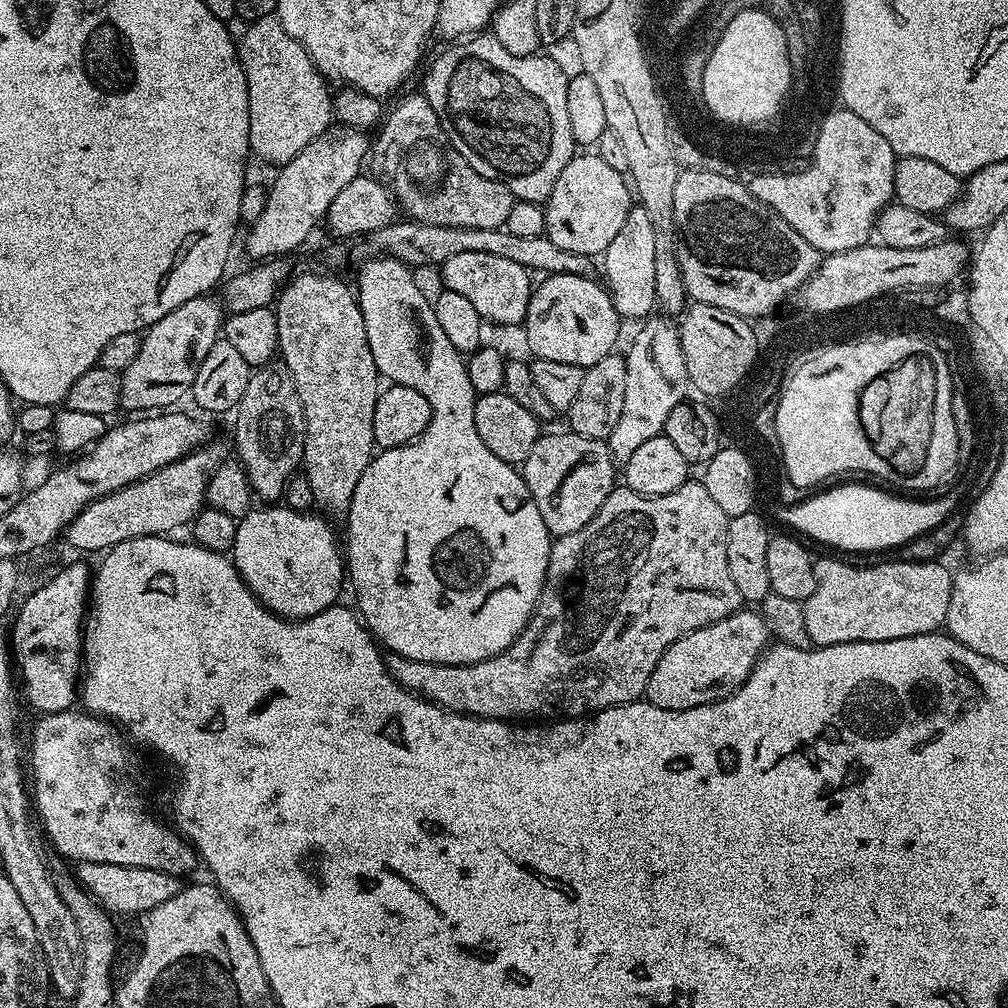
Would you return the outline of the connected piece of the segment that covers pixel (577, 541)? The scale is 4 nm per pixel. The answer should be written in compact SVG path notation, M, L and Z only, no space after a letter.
M696 478L689 479L688 483L678 486L678 490L674 490L670 494L662 494L661 496L643 496L634 490L617 486L613 488L612 493L606 498L606 502L602 502L602 510L598 510L598 514L594 514L594 518L590 518L590 522L586 522L586 526L582 526L582 530L574 530L574 534L566 534L565 536L553 539L552 549L550 550L550 562L546 570L546 578L542 586L542 594L536 603L536 609L532 612L532 617L528 620L528 625L522 630L522 634L510 645L502 654L498 654L494 658L486 658L477 664L463 664L462 666L446 666L445 664L431 664L430 662L414 662L407 660L395 654L387 657L388 672L409 692L419 694L423 699L431 700L434 704L448 709L449 712L462 712L470 716L478 716L481 720L507 720L509 722L555 722L561 718L583 718L593 712L600 712L604 708L613 708L616 704L631 704L632 701L641 699L647 693L648 683L650 682L650 674L654 674L654 666L658 666L658 658L662 658L662 654L666 654L666 650L670 646L674 646L674 642L678 642L678 638L682 638L686 634L690 634L694 630L702 630L702 626L710 626L714 622L722 622L722 618L726 618L730 614L741 611L742 601L738 594L738 586L734 586L734 581L730 579L730 566L726 563L726 530L728 529L729 518L726 513L722 512L721 507L706 490L706 486Z

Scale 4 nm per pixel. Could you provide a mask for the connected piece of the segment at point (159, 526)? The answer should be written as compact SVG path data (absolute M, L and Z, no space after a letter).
M209 442L203 448L186 454L146 478L130 486L108 492L92 500L68 523L66 537L72 548L80 552L103 553L115 544L133 540L139 536L162 536L172 534L175 528L191 525L205 507L208 483L218 466L225 463L224 448Z

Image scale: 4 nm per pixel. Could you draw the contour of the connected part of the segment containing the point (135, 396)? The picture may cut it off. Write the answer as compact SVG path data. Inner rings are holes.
M208 294L198 298L190 298L190 302L170 310L170 314L166 314L166 318L158 318L158 322L154 322L146 329L140 341L138 358L134 358L134 362L130 362L130 366L126 366L126 370L119 373L121 409L129 408L132 411L129 413L132 414L148 414L153 410L168 410L179 405L176 403L183 396L185 399L191 393L198 366L206 358L206 354L210 354L210 346L214 346L214 342L222 332L221 309L218 304L218 309L216 309L212 298Z

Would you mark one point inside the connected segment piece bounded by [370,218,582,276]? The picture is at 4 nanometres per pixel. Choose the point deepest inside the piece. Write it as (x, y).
(418, 245)

